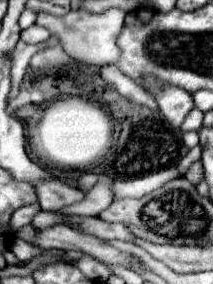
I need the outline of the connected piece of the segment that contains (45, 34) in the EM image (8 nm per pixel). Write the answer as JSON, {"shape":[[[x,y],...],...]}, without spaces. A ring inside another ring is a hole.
{"shape":[[[32,25],[24,31],[20,31],[20,41],[24,43],[42,43],[50,37],[50,31],[46,31],[46,27],[38,27],[38,25]]]}

